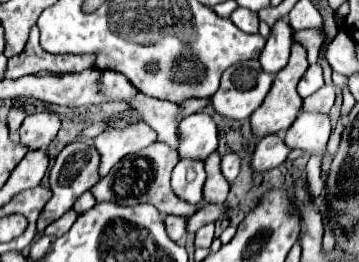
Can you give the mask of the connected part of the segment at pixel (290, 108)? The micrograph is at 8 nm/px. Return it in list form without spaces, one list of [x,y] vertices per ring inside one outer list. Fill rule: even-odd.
[[[293,43],[289,63],[275,75],[275,81],[273,81],[271,91],[267,93],[263,105],[251,115],[251,129],[253,129],[253,133],[259,139],[269,135],[269,133],[285,133],[289,129],[289,125],[295,121],[295,117],[301,111],[301,103],[303,103],[303,99],[297,93],[297,83],[305,75],[307,67],[309,67],[309,63],[307,63],[307,49],[303,45],[299,45],[299,43]]]

